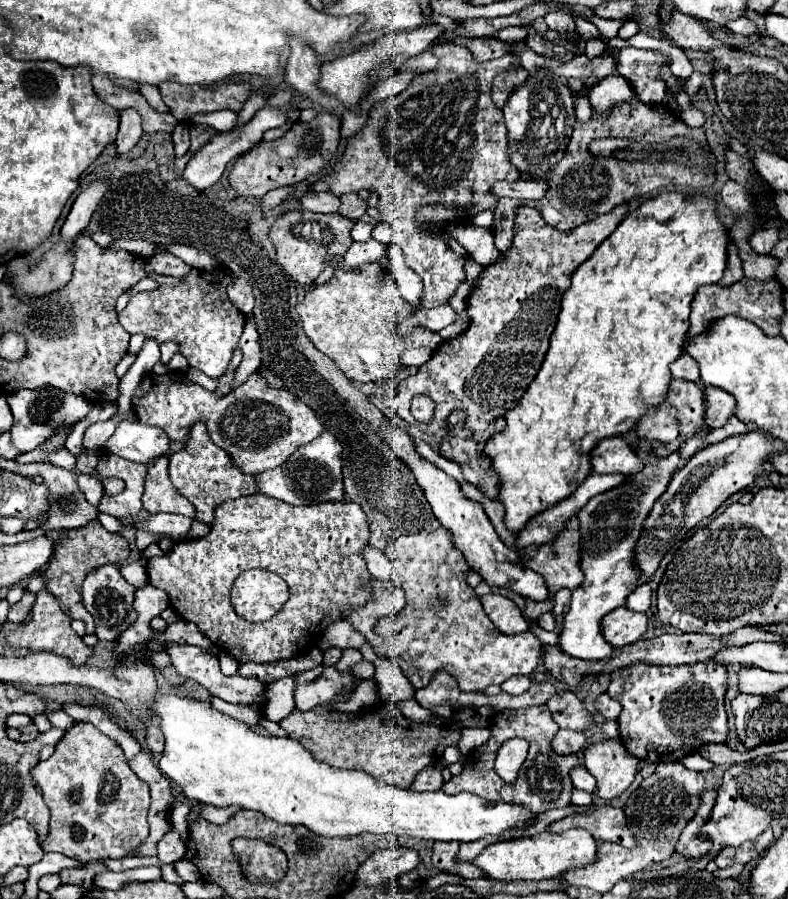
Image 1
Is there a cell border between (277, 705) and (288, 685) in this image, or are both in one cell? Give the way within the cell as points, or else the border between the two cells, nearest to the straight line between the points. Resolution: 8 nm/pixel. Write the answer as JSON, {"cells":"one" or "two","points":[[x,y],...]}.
{"cells":"one","points":[[287,696]]}

